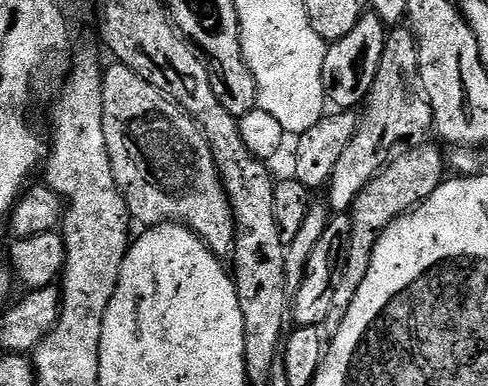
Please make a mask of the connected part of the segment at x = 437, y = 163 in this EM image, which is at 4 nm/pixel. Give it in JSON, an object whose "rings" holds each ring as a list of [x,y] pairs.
{"rings":[[[423,144],[415,150],[409,150],[404,156],[395,158],[368,183],[364,192],[360,192],[360,196],[356,196],[356,200],[350,205],[348,213],[352,232],[346,245],[346,263],[342,269],[340,284],[336,284],[336,292],[332,295],[332,308],[324,323],[327,331],[333,332],[340,328],[352,300],[356,300],[356,292],[360,289],[360,284],[364,284],[364,276],[368,276],[368,264],[372,260],[372,252],[379,234],[389,228],[395,218],[409,214],[425,198],[432,196],[434,189],[443,182],[444,154],[442,158],[441,152],[430,145]]]}

